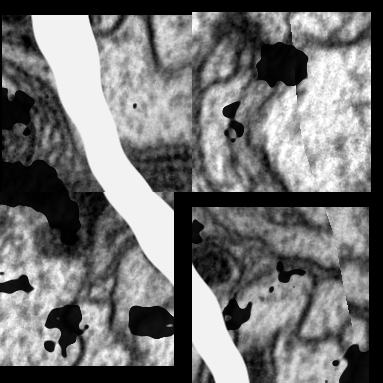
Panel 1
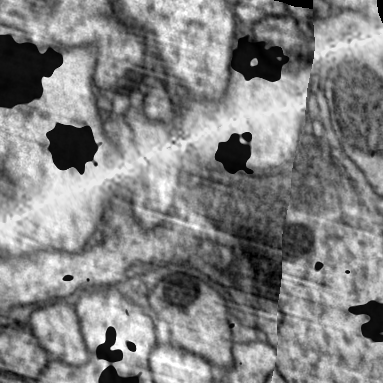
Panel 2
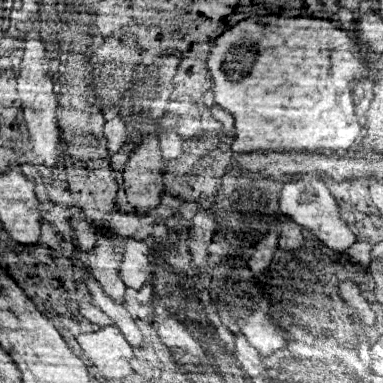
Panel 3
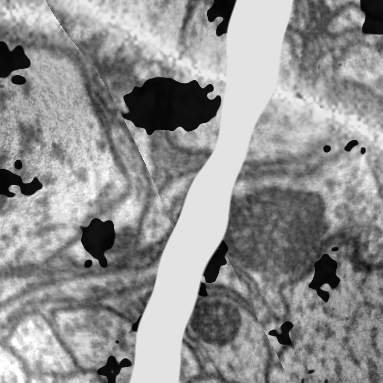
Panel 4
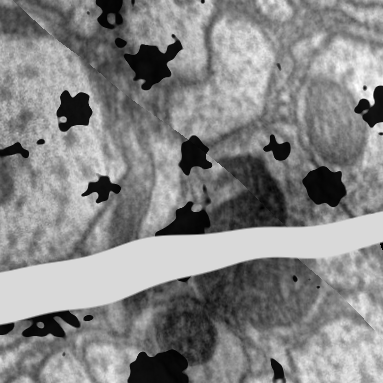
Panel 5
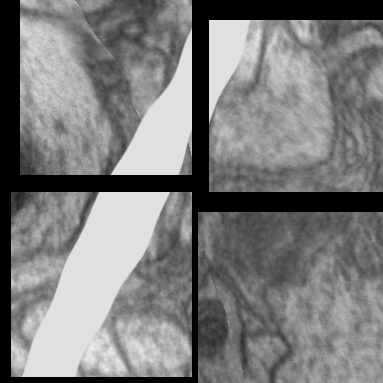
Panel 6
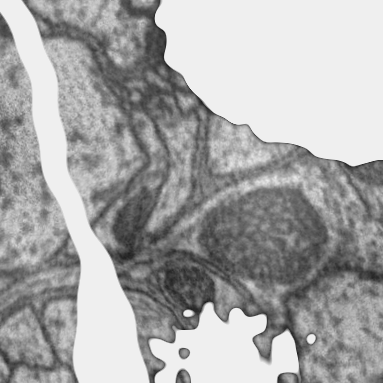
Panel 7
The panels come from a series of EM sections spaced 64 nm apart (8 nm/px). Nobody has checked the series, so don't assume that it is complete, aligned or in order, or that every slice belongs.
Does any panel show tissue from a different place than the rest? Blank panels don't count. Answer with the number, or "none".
3

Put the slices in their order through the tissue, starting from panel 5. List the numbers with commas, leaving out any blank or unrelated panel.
5, 7, 4, 6, 1, 2

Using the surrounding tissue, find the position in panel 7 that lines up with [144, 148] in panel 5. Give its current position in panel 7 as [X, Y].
[160, 144]

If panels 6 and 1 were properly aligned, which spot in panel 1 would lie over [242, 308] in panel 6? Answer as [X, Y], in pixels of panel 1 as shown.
[110, 278]

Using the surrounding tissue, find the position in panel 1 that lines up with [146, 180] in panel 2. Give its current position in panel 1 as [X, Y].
[233, 156]

